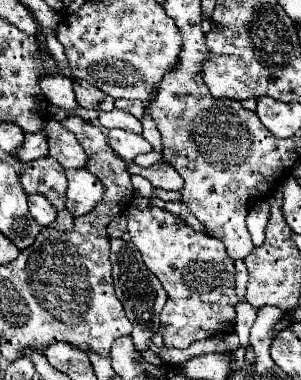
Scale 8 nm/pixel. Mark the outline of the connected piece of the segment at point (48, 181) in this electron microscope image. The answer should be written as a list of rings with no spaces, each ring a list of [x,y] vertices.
[[[45,156],[39,160],[33,160],[29,164],[21,164],[21,186],[27,194],[45,194],[53,204],[57,206],[59,214],[53,222],[53,228],[57,230],[69,230],[73,224],[73,216],[67,210],[67,178],[65,170],[57,160]]]

